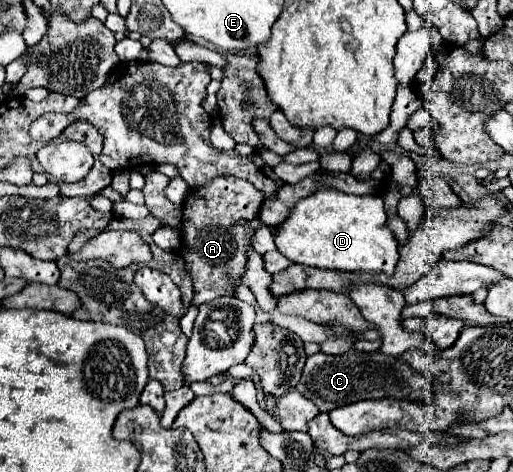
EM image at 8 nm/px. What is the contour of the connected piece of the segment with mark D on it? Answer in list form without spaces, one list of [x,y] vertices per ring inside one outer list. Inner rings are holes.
[[[320,189],[314,195],[300,199],[290,209],[288,217],[280,225],[270,227],[270,231],[274,233],[276,249],[292,263],[300,263],[300,265],[336,269],[336,271],[376,271],[376,273],[392,275],[400,259],[398,241],[386,225],[386,211],[380,195],[348,195],[336,189]]]

